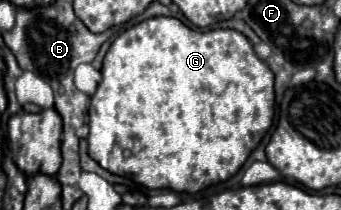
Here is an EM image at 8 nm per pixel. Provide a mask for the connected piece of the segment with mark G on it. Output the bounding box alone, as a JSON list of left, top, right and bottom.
[88,16,274,192]

